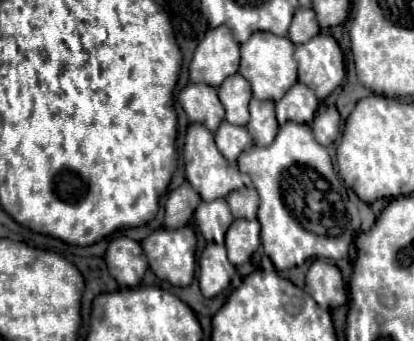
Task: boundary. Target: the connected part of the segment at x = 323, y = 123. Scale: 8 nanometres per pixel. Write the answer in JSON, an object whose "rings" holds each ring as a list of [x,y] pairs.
{"rings":[[[323,107],[313,121],[313,135],[321,145],[331,145],[339,137],[339,113],[335,107]]]}

